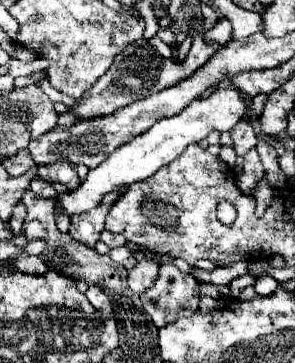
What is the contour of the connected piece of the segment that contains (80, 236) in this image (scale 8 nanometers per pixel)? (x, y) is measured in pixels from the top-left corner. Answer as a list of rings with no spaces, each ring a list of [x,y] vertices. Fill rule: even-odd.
[[[120,187],[116,193],[110,193],[110,195],[104,195],[102,197],[102,203],[98,203],[98,207],[94,207],[94,211],[86,211],[82,215],[74,215],[74,219],[70,219],[70,235],[88,245],[88,247],[94,247],[94,243],[100,239],[100,233],[104,229],[104,219],[106,219],[106,213],[110,211],[112,203],[116,203],[116,199],[126,193],[128,187]]]

